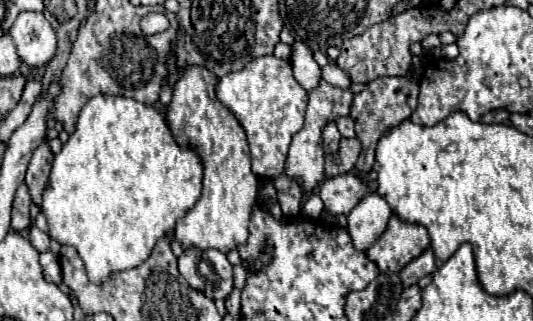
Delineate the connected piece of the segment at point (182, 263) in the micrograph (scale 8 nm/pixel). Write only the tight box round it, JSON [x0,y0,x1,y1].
[178,247,234,299]

